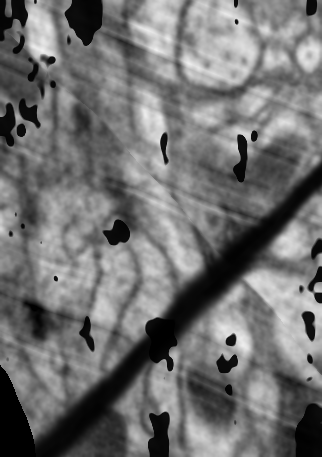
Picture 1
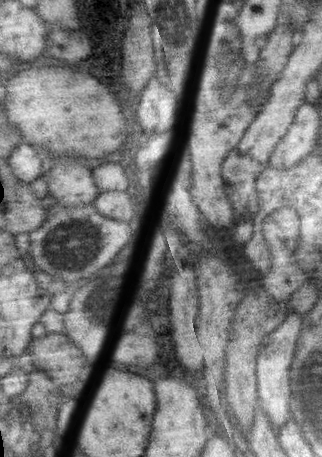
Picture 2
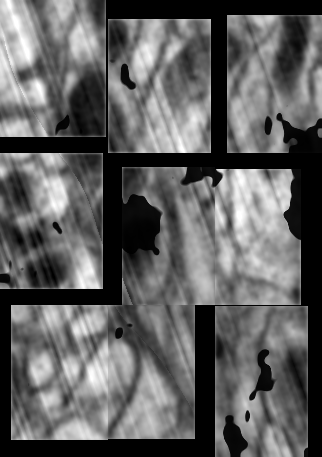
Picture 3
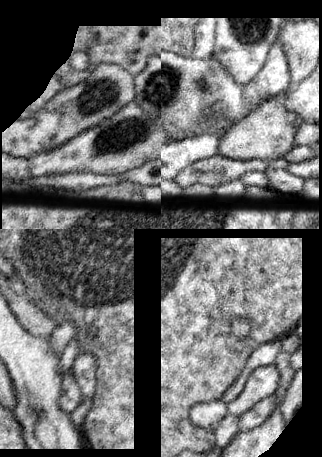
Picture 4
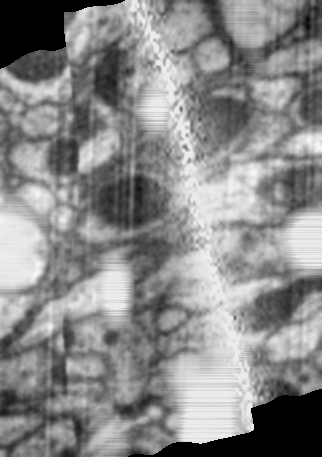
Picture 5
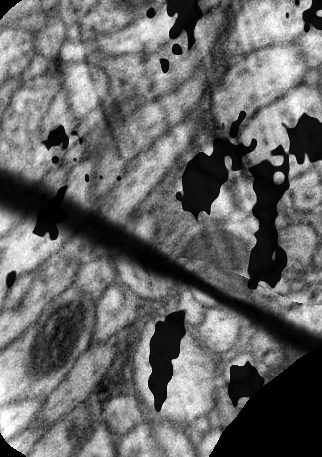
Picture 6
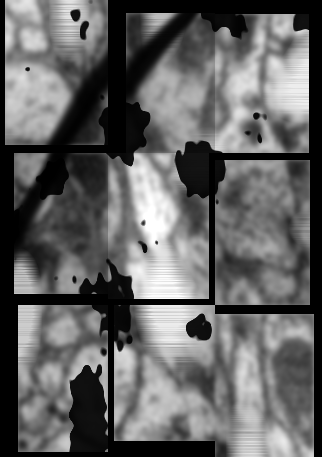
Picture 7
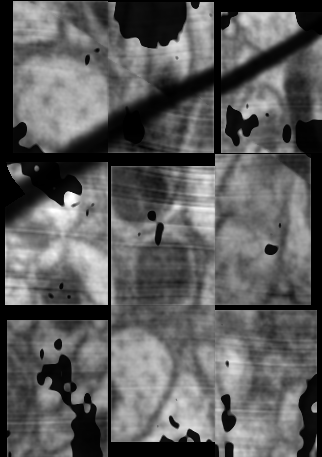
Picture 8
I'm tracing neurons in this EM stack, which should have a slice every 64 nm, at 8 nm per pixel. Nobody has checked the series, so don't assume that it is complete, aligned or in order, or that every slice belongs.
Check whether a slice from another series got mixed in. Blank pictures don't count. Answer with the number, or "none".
4

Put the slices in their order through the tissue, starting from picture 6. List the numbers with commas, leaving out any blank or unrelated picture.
6, 2, 1, 7, 3, 5, 8

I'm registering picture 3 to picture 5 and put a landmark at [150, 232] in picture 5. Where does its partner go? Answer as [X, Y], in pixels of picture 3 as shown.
[173, 243]

